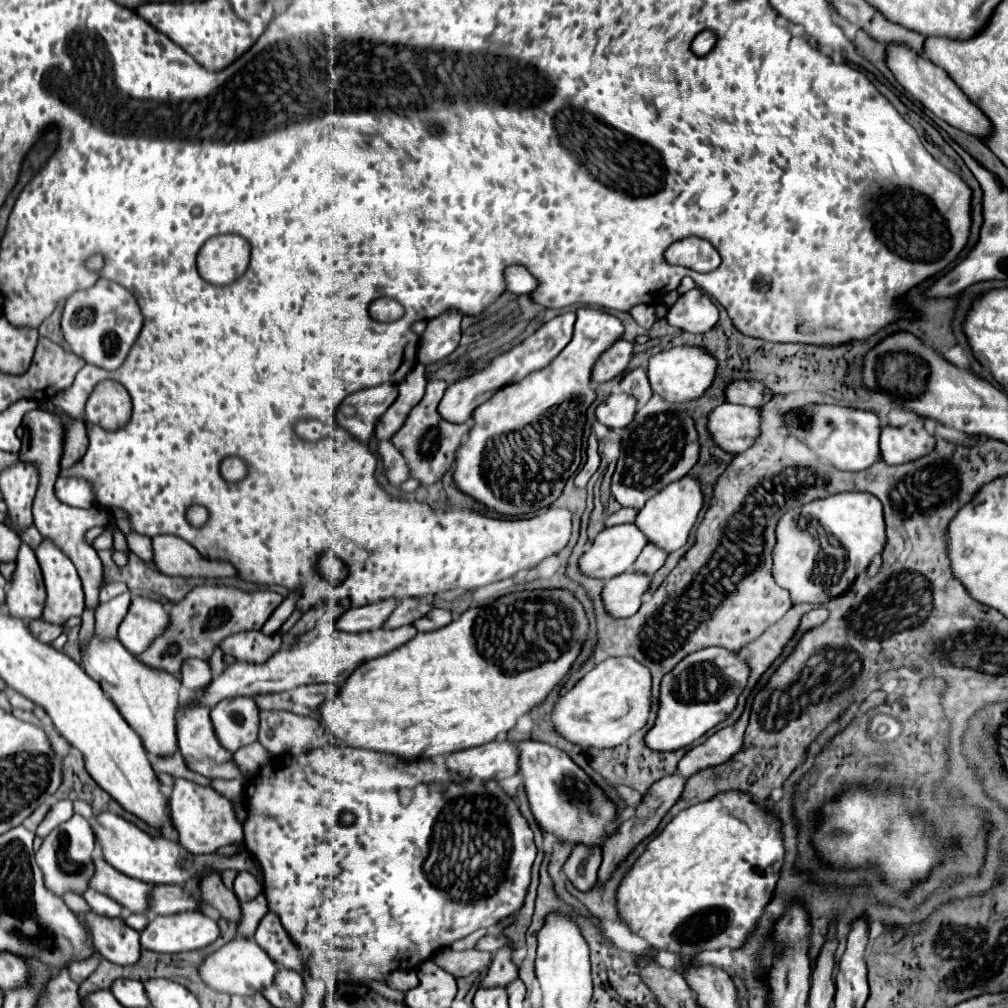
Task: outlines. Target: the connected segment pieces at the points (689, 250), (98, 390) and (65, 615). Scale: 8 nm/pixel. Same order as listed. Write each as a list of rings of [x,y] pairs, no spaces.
[[[684,238],[674,242],[664,252],[664,258],[668,260],[668,264],[688,266],[696,272],[710,272],[720,264],[720,254],[708,240],[702,238]]]
[[[106,380],[94,388],[86,402],[84,416],[78,420],[84,424],[103,422],[103,428],[114,430],[120,428],[120,424],[124,426],[128,422],[130,412],[132,402],[126,388],[122,384],[116,384],[114,380]]]
[[[42,538],[40,546],[34,548],[36,558],[40,562],[42,574],[44,574],[44,582],[46,582],[46,606],[44,606],[44,620],[52,622],[52,624],[64,624],[68,618],[72,616],[82,616],[86,604],[84,604],[84,590],[80,584],[80,576],[76,572],[76,566],[72,564],[72,560],[68,560],[68,556],[48,538]]]

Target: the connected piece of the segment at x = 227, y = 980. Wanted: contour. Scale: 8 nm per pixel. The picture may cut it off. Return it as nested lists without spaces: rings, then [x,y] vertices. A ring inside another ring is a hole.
[[[232,940],[218,952],[208,956],[200,966],[200,978],[210,988],[240,996],[254,996],[256,992],[264,992],[264,988],[272,984],[276,972],[278,964],[256,944],[256,940]]]

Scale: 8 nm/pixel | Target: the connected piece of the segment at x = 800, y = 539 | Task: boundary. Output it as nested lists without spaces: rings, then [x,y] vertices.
[[[840,492],[836,496],[812,500],[792,512],[786,512],[776,524],[776,548],[772,550],[772,576],[778,584],[790,590],[792,602],[824,604],[834,596],[840,596],[856,580],[856,576],[868,568],[872,556],[884,548],[884,518],[882,504],[876,496],[866,492]]]

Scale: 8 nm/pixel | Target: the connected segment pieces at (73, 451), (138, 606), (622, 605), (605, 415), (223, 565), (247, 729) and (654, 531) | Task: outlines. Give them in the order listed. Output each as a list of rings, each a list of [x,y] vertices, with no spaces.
[[[66,420],[66,442],[64,442],[64,456],[62,456],[62,468],[70,468],[76,464],[84,452],[86,452],[86,426],[76,420]]]
[[[134,596],[126,618],[118,628],[118,640],[132,652],[142,654],[168,628],[170,614],[158,600]]]
[[[624,572],[604,582],[602,602],[610,618],[628,618],[640,608],[640,596],[648,590],[652,576]]]
[[[614,392],[596,408],[596,418],[608,428],[624,428],[632,422],[634,412],[636,400],[628,394]]]
[[[154,536],[154,564],[168,576],[236,576],[236,568],[228,562],[202,558],[194,546],[178,536]]]
[[[252,698],[224,700],[212,708],[210,718],[220,744],[230,752],[258,738],[258,708]]]
[[[684,476],[678,482],[668,484],[662,492],[658,492],[654,498],[650,498],[646,502],[646,506],[638,512],[634,524],[640,528],[640,532],[644,532],[644,536],[648,536],[648,544],[658,546],[664,552],[674,552],[680,546],[686,544],[688,534],[698,518],[698,512],[702,510],[702,490],[698,480]]]

